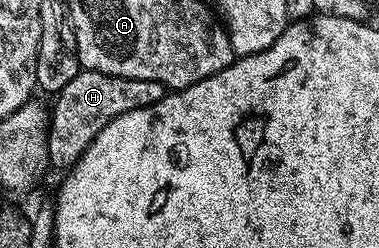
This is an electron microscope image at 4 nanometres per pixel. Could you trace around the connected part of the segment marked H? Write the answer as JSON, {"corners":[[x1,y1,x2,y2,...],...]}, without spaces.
{"corners":[[81,70,54,97,54,106,50,109,50,128,48,130,48,158,50,167,70,169,82,156,91,140,113,118,125,114,134,108,147,108,165,95,163,85,141,78,121,78,100,72]]}

